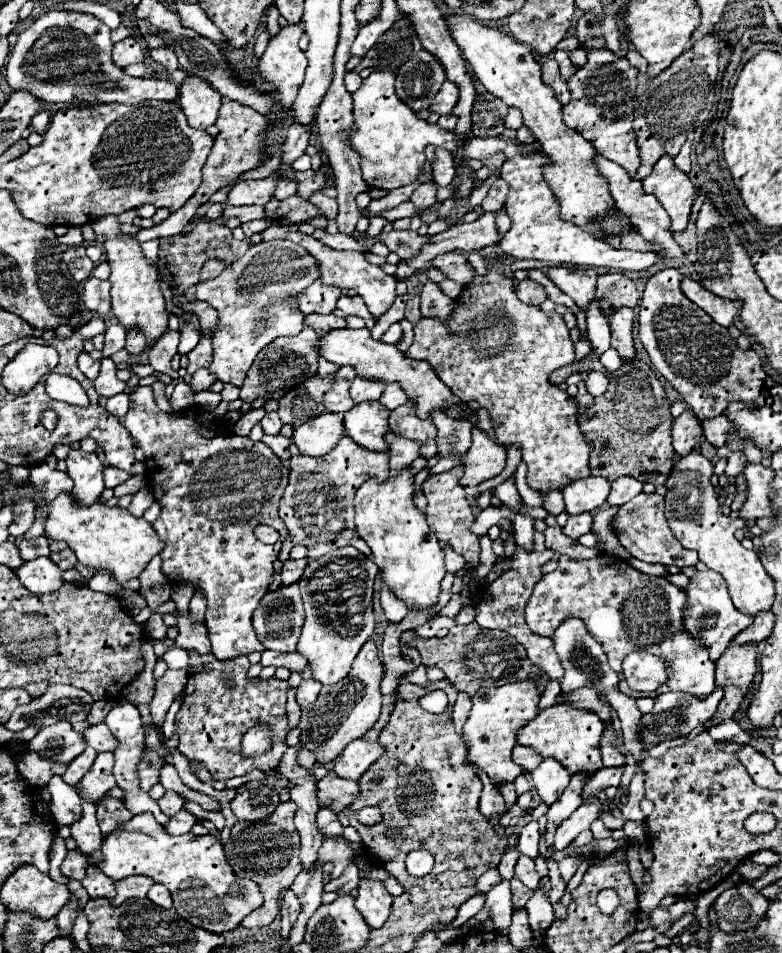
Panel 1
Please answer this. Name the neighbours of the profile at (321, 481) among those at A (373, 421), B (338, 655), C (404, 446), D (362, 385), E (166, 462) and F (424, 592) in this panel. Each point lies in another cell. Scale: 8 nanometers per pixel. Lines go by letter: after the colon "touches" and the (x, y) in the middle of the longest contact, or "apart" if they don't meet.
A: touches (363, 444)
B: touches (357, 549)
C: touches (388, 463)
D: apart
E: touches (279, 502)
F: touches (354, 510)

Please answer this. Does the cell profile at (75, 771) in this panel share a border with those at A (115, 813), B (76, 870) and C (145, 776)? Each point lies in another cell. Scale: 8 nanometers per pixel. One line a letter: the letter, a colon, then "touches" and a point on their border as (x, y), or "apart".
A: apart
B: apart
C: apart

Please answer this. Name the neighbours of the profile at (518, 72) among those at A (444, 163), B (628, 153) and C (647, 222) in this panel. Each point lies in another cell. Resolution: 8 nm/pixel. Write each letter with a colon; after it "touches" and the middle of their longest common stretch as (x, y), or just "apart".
A: apart
B: touches (577, 131)
C: touches (605, 179)

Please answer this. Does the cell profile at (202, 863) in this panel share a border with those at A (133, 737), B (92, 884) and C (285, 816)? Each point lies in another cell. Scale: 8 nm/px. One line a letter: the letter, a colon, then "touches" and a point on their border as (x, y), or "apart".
A: touches (152, 814)
B: touches (104, 874)
C: touches (244, 878)

